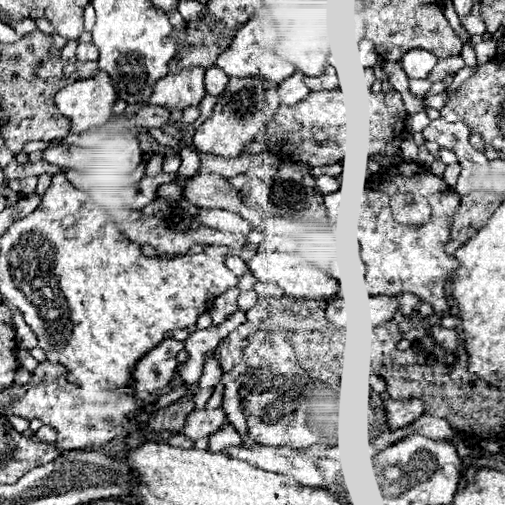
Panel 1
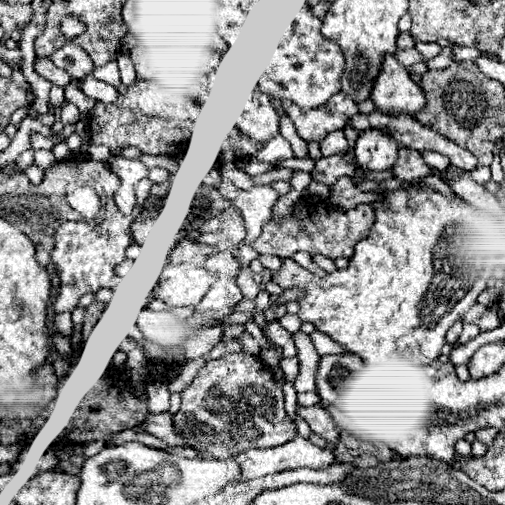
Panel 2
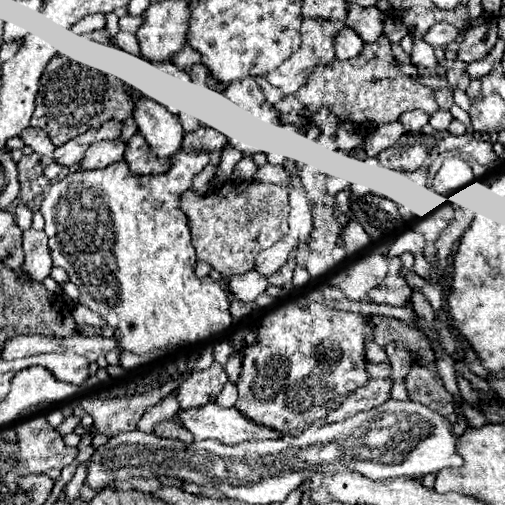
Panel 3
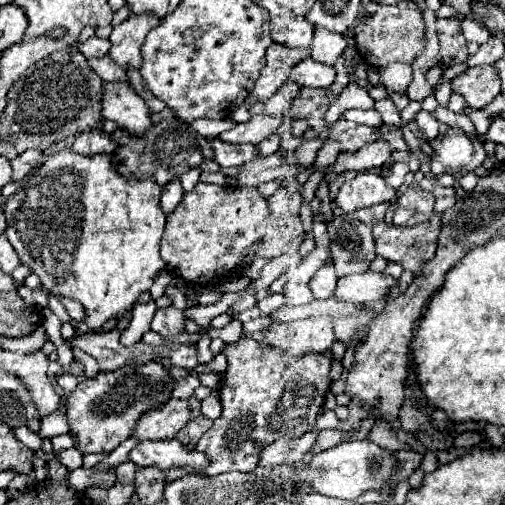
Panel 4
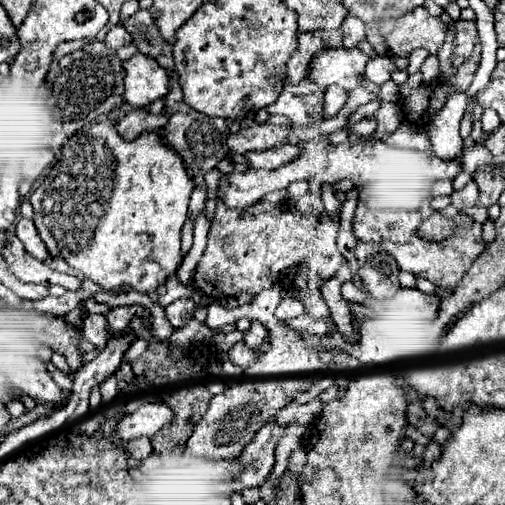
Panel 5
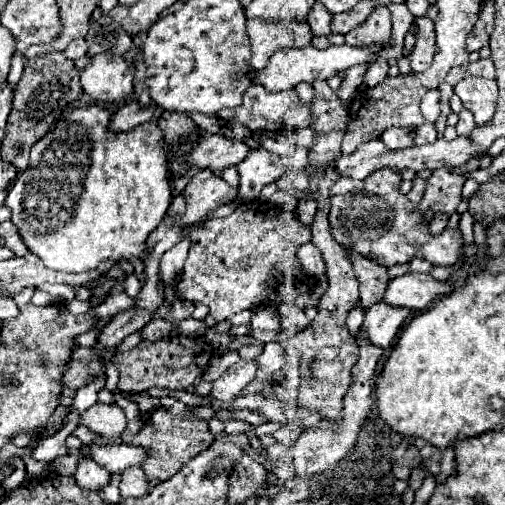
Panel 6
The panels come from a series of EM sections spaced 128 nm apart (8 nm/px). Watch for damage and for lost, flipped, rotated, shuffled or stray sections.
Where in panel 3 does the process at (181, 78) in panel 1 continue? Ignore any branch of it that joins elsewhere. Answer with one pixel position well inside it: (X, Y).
(247, 95)

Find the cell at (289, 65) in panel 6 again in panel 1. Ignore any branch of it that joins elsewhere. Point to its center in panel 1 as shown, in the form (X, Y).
(293, 90)

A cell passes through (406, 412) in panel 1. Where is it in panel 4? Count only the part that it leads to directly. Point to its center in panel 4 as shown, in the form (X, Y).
(277, 453)

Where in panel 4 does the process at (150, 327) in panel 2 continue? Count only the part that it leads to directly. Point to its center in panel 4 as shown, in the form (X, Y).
(313, 336)

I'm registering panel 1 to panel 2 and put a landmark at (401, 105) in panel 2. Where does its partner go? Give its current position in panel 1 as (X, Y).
(91, 100)

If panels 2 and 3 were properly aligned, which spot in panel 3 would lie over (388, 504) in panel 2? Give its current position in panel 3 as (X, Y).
(150, 475)

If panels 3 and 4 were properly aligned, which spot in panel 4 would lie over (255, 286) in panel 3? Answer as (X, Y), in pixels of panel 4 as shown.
(218, 289)

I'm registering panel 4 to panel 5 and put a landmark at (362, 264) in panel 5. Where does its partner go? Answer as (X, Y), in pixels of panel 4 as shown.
(339, 256)

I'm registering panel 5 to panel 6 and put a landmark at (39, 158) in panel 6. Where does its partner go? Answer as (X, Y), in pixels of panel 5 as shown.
(67, 150)

